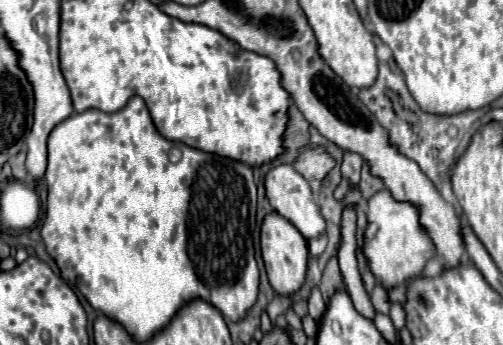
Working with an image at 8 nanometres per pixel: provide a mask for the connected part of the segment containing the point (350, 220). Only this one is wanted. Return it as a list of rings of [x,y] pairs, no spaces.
[[[346,205],[342,211],[340,221],[340,249],[338,249],[338,263],[340,271],[346,283],[346,289],[352,297],[352,303],[358,313],[362,313],[368,319],[374,319],[374,307],[368,299],[368,293],[362,285],[360,273],[358,273],[358,261],[356,261],[356,207]]]

